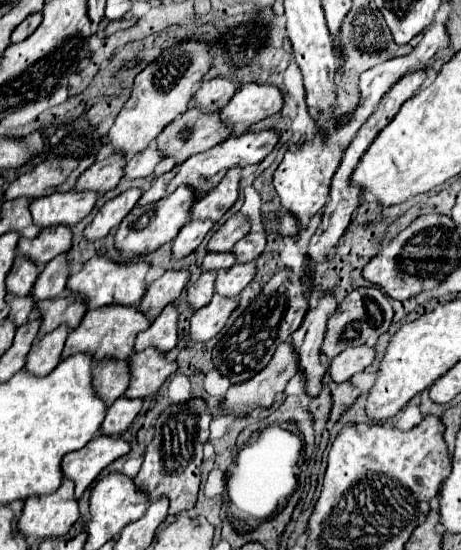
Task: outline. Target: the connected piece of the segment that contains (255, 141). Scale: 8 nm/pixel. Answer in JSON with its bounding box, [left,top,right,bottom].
[139,129,279,205]

